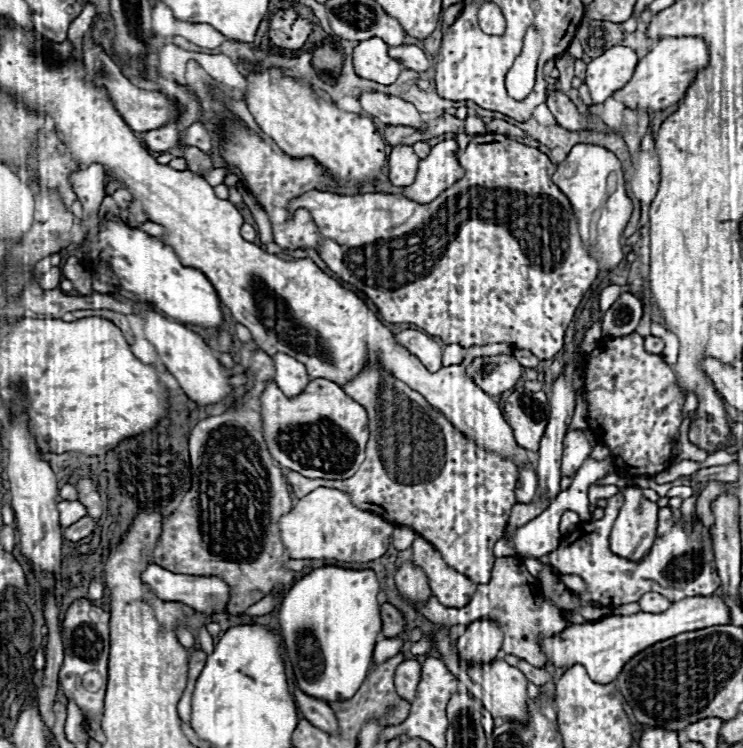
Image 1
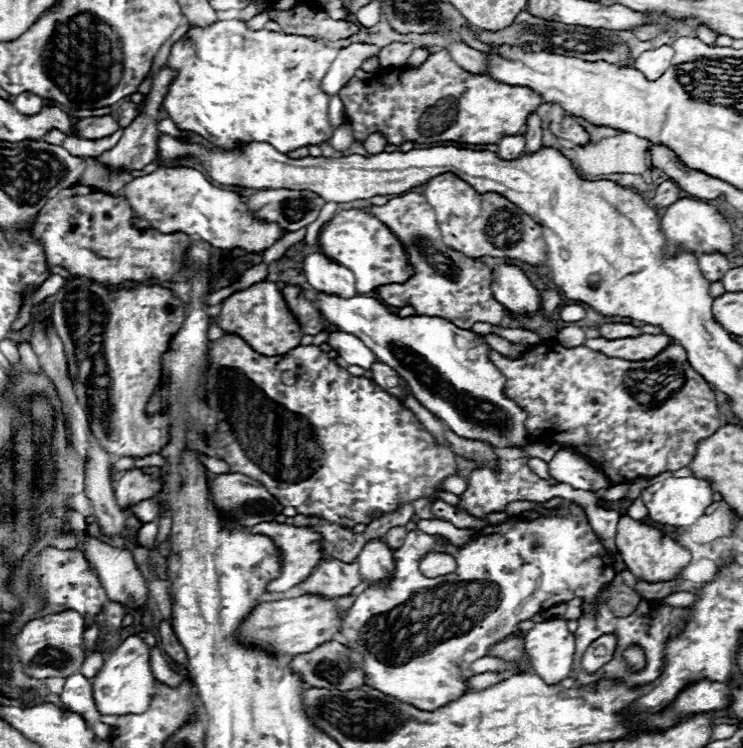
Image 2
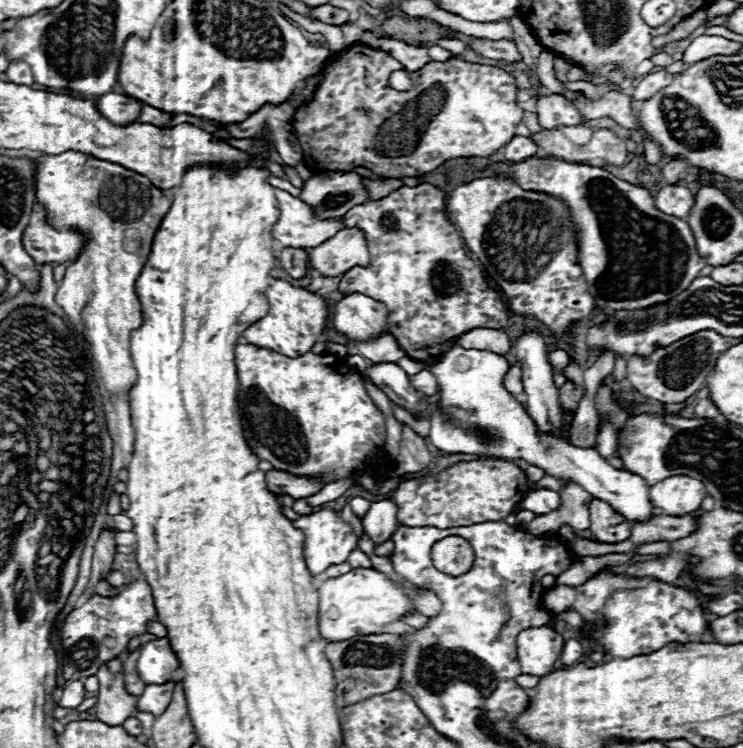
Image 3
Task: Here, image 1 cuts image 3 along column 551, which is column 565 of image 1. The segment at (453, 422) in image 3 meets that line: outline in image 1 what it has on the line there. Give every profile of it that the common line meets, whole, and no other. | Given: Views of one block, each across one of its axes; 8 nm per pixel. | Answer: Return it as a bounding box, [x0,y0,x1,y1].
[562,430,592,476]

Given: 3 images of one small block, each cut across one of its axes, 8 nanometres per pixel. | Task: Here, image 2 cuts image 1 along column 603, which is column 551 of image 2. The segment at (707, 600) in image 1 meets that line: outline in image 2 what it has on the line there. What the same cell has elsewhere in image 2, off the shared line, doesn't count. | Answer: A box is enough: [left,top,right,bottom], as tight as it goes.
[524,618,574,684]

